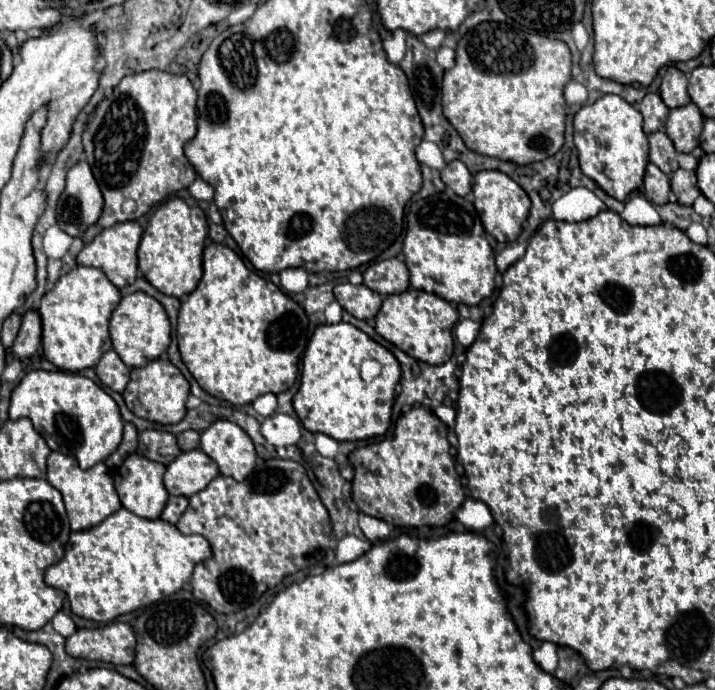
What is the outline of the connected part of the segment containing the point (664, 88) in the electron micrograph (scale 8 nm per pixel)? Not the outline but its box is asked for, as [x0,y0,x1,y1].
[660,66,690,108]

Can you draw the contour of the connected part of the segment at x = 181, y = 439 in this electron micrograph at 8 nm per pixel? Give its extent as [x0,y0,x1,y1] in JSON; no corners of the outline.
[176,430,200,452]

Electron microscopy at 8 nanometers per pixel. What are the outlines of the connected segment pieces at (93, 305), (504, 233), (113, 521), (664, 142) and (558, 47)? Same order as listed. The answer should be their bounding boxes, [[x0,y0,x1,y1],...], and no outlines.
[[38,266,120,372],[472,170,530,242],[44,508,212,622],[648,132,678,174],[444,22,570,164]]

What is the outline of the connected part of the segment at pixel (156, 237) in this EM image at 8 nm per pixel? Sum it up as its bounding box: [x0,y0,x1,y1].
[138,198,208,298]

